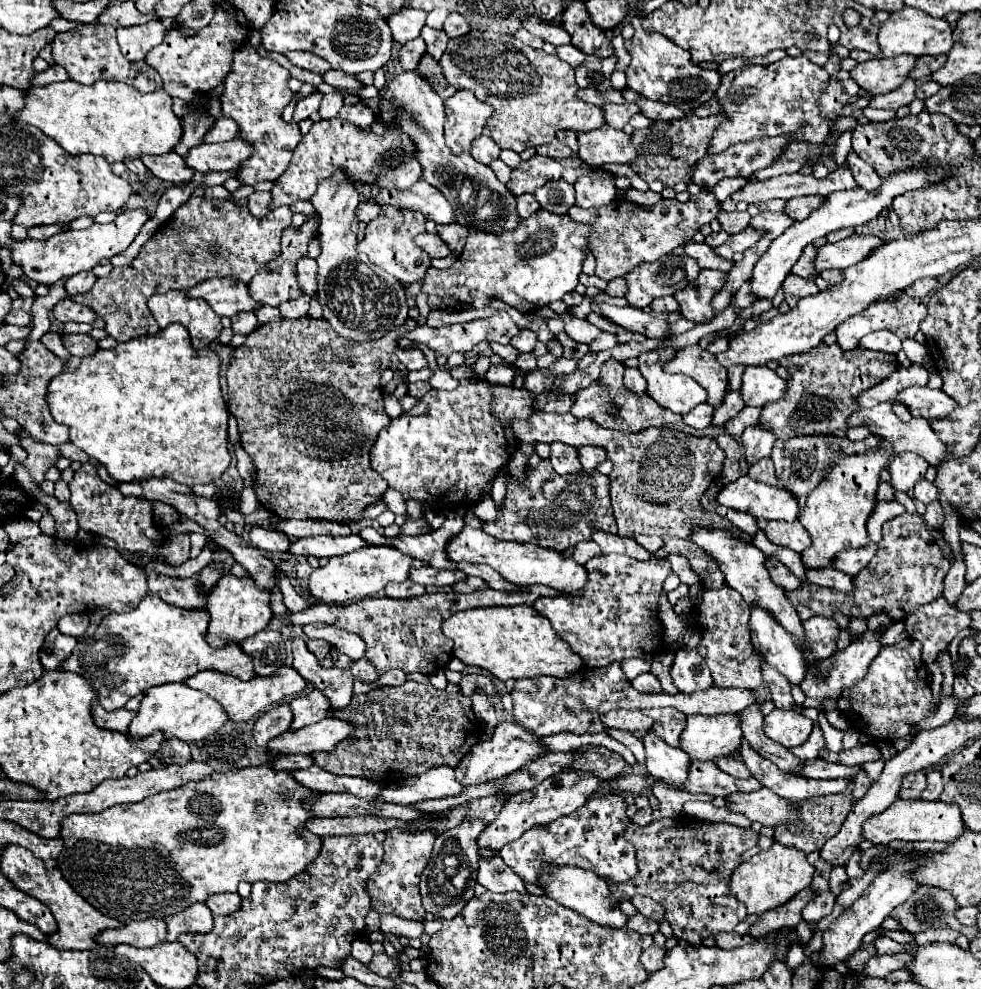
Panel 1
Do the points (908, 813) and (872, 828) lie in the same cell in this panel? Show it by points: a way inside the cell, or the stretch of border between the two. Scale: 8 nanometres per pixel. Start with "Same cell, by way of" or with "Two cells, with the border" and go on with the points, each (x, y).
Same cell, by way of (890, 826)

